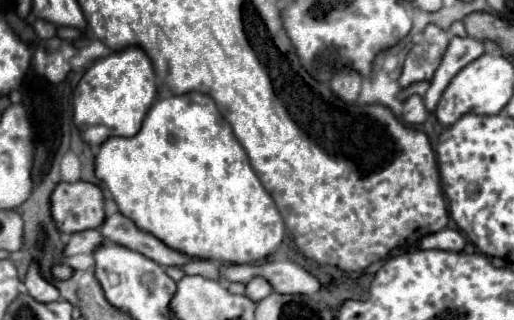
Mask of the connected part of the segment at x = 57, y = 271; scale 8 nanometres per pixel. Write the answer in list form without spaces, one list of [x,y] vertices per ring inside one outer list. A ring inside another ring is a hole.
[[[58,263],[58,265],[52,265],[50,273],[52,273],[52,277],[54,277],[56,281],[66,281],[66,279],[72,277],[74,269],[72,269],[70,265],[66,265],[66,263]]]

